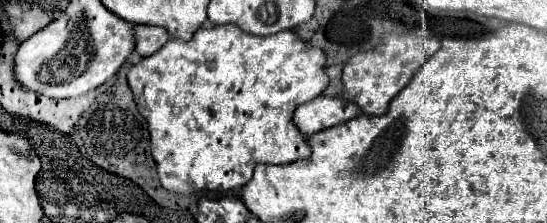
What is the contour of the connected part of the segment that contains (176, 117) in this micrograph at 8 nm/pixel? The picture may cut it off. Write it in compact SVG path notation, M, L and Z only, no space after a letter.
M217 25L199 29L191 41L169 39L155 55L141 59L127 73L139 113L149 125L151 155L157 163L161 185L181 197L201 191L233 191L251 181L257 163L295 163L307 159L311 149L307 139L291 121L297 105L321 95L329 85L323 71L325 53L309 47L293 31L271 37L253 37L237 25Z

